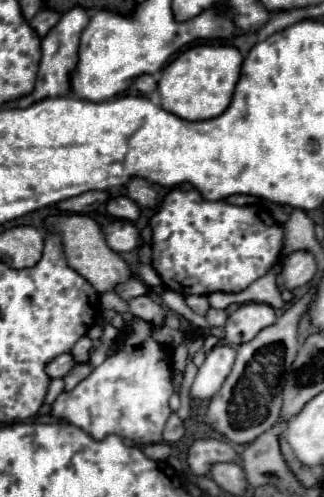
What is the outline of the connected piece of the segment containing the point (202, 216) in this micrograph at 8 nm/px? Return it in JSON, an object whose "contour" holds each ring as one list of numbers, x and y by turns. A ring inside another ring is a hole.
{"contour":[[171,190,159,210,151,218,151,264,155,272,161,276,163,284,169,290,175,290,183,296,189,294,213,294,213,292,241,292,251,282,269,272,269,268,277,262,279,252,283,248,283,228,277,224,269,210,259,206,233,206,223,200,207,202,201,198,197,190]]}

